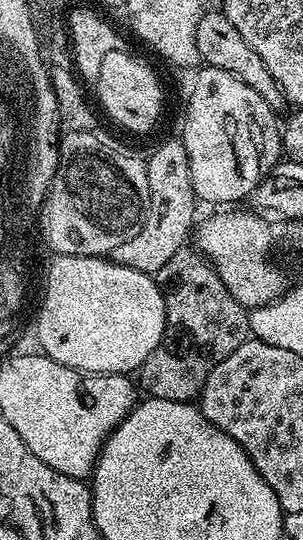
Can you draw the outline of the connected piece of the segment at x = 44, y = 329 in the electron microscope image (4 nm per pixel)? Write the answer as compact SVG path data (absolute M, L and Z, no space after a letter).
M56 255L51 260L51 280L42 285L44 302L36 317L36 337L44 356L82 373L128 375L139 370L164 334L164 295L160 286L149 274L114 263L107 256Z

